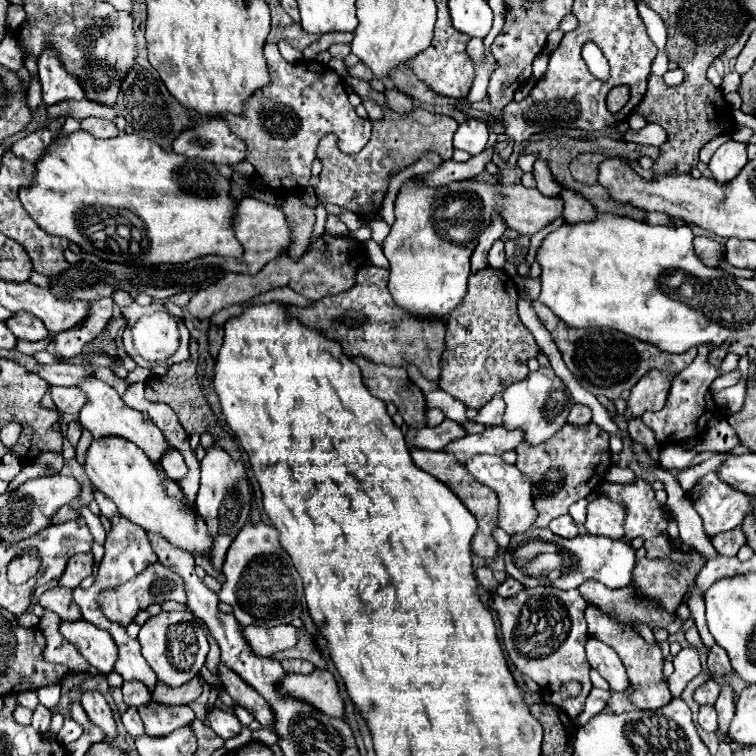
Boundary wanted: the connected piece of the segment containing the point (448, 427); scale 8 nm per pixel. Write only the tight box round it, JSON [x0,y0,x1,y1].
[404,419,466,449]

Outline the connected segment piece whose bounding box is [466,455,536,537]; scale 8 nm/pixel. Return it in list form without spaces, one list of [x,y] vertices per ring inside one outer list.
[[[476,455],[466,463],[466,469],[472,473],[472,477],[476,481],[488,485],[490,489],[494,489],[498,493],[498,499],[500,499],[498,521],[500,521],[500,527],[510,537],[534,529],[536,509],[534,509],[534,501],[532,501],[532,481],[528,477],[524,477],[516,465],[508,465],[500,457],[492,457],[492,455]]]

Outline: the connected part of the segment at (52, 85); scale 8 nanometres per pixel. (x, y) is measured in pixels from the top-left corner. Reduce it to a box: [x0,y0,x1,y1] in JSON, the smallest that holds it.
[38,49,84,105]

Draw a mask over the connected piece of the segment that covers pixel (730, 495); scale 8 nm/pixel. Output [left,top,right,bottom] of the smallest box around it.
[690,473,752,537]

